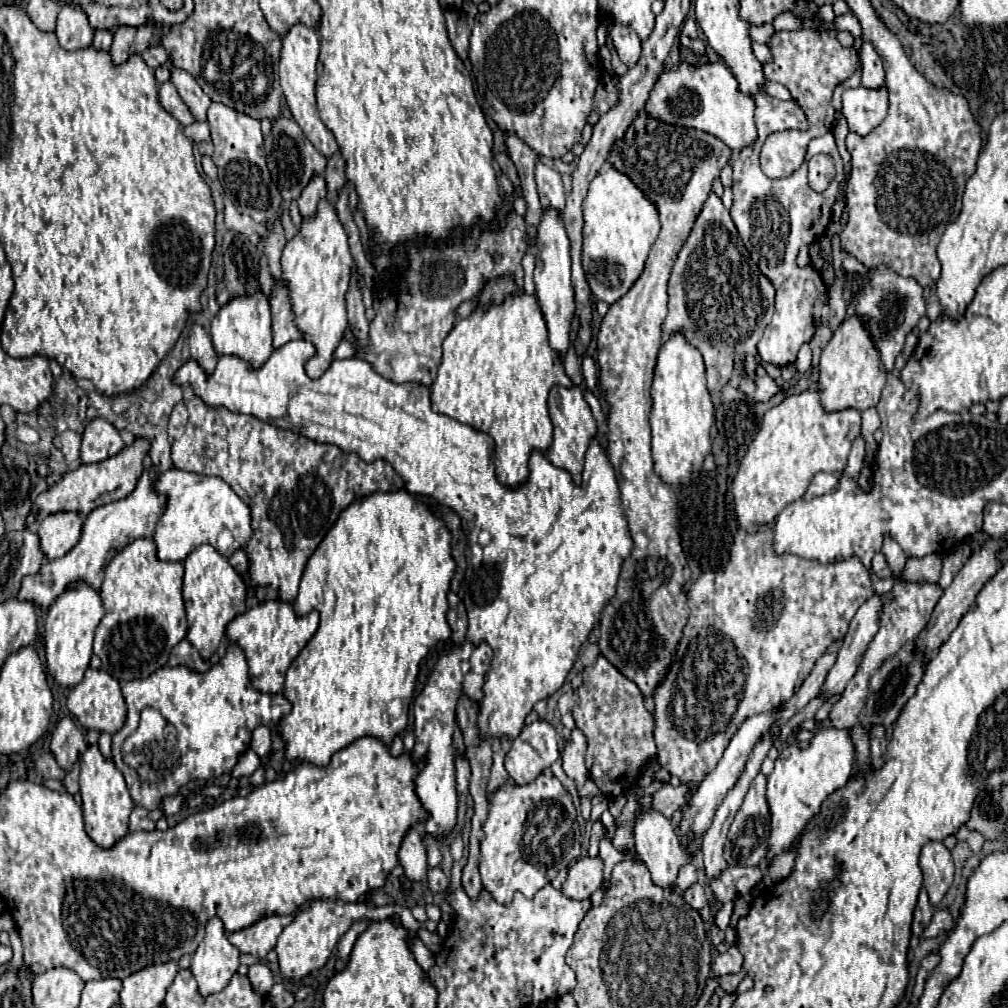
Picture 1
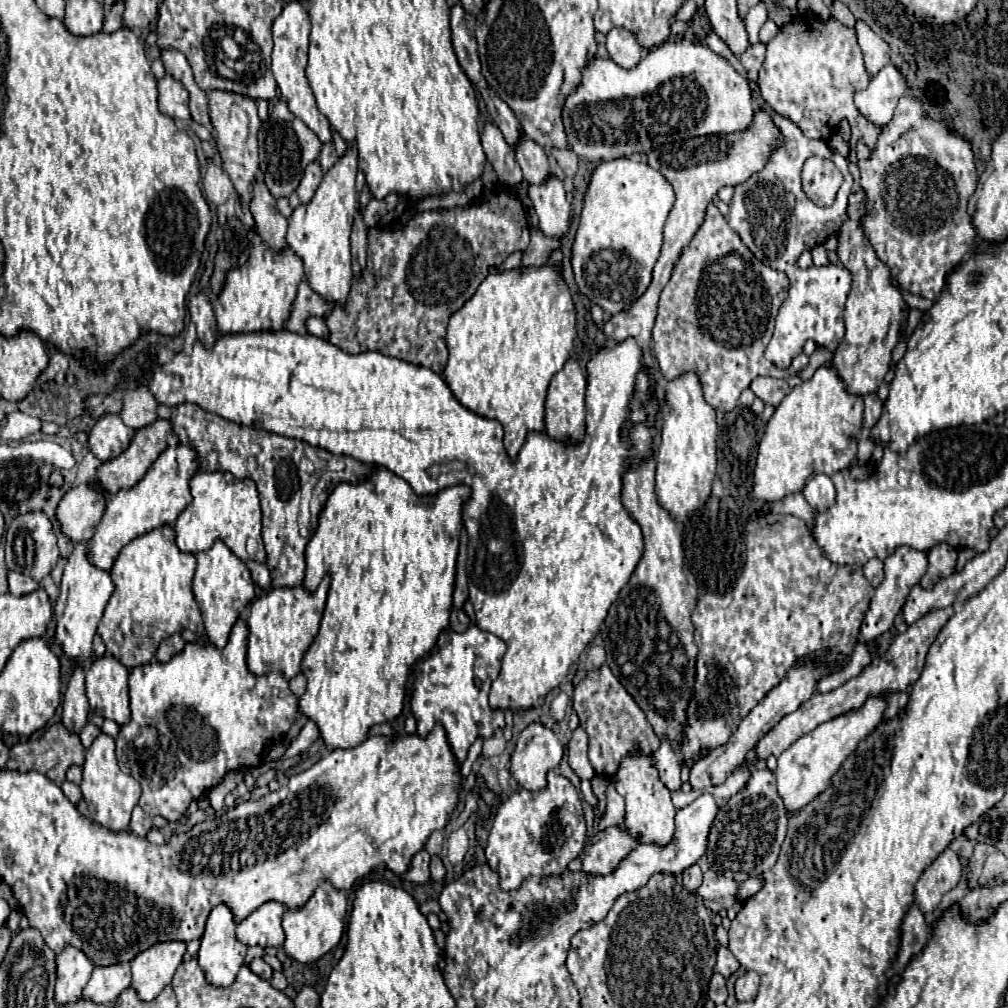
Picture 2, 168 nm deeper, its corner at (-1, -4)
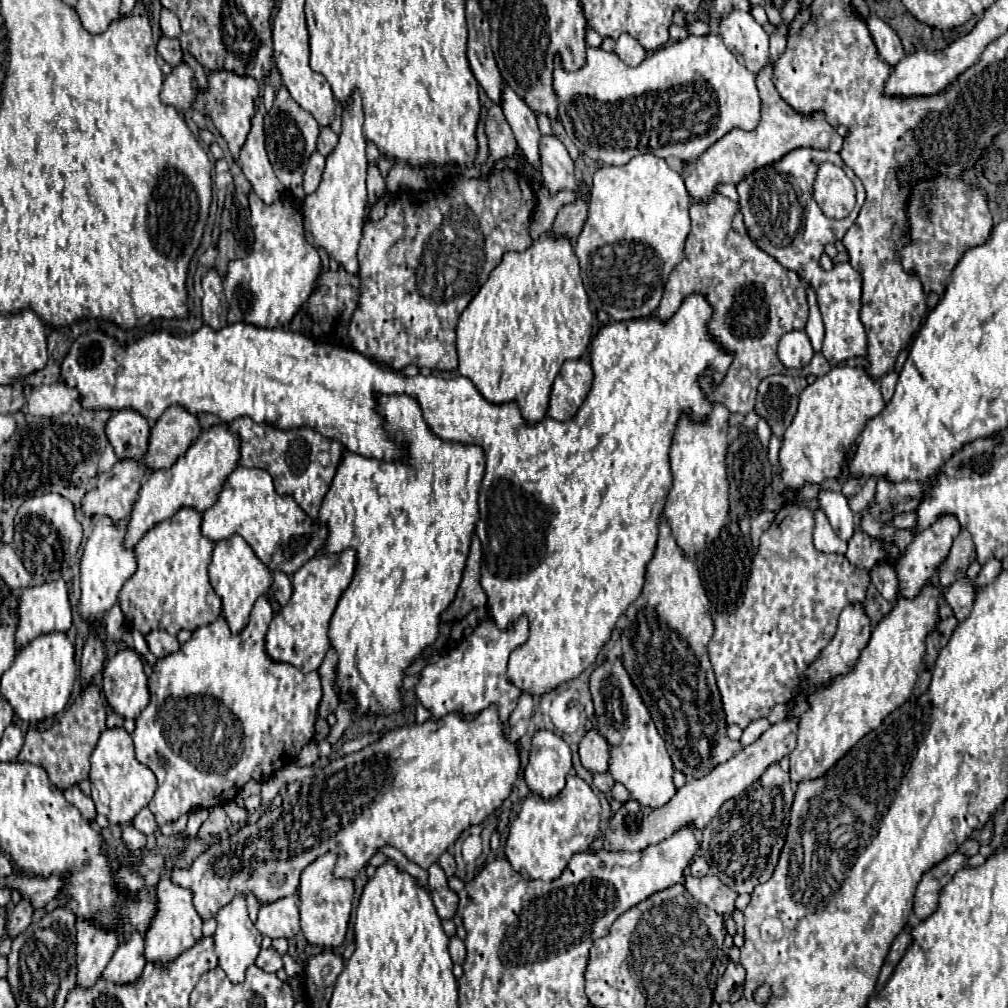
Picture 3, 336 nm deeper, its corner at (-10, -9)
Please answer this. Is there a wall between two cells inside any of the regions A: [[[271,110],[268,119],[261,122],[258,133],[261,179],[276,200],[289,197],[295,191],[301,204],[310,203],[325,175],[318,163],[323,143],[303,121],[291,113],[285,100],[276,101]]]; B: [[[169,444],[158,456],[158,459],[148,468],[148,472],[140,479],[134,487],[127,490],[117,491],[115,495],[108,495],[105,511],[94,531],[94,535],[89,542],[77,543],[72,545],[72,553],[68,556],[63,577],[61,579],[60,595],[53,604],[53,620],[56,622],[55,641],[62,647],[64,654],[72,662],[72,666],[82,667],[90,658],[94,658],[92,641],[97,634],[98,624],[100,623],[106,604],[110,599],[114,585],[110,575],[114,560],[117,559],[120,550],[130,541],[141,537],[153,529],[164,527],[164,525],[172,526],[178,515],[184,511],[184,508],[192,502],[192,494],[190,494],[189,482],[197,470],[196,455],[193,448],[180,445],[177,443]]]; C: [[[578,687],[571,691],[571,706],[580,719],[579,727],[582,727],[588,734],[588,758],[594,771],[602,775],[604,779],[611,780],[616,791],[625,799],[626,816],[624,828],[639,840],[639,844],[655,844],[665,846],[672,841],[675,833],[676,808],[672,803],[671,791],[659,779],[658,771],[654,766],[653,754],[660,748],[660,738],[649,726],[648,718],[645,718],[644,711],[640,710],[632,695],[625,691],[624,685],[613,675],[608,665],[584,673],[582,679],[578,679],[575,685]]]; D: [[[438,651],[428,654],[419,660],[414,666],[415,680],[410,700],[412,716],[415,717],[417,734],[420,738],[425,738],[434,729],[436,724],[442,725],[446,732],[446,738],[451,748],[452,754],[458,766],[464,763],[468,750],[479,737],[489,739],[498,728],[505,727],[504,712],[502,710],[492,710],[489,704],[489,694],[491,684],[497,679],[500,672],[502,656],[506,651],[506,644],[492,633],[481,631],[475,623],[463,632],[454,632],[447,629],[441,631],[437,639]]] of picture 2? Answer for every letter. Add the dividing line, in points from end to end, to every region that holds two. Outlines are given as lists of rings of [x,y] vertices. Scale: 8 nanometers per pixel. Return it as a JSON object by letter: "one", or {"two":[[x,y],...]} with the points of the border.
{"A":{"two":[[317,160],[313,160],[304,169],[295,191]]},"B":{"two":[[88,542],[86,547],[87,559],[95,566],[109,572]]},"C":{"two":[[652,756],[627,756],[611,779]]},"D":"one"}

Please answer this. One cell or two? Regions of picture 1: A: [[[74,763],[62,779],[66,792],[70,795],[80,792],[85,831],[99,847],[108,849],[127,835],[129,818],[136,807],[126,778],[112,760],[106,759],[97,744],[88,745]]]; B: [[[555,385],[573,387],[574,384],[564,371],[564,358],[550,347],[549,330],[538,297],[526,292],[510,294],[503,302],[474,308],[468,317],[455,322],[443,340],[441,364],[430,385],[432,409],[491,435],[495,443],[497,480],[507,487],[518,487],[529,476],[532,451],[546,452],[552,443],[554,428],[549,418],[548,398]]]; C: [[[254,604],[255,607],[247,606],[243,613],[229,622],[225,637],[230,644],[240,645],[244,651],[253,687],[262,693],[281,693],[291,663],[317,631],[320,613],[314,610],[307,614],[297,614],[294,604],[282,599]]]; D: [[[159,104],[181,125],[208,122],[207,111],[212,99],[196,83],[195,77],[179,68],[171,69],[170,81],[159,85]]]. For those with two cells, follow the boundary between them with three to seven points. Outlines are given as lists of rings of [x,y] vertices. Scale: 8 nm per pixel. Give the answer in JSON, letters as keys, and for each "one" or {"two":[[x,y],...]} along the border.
{"A":{"two":[[80,758],[78,779],[80,791]]},"B":"one","C":"one","D":{"two":[[170,79],[170,82],[176,88],[180,98],[195,120]]}}

